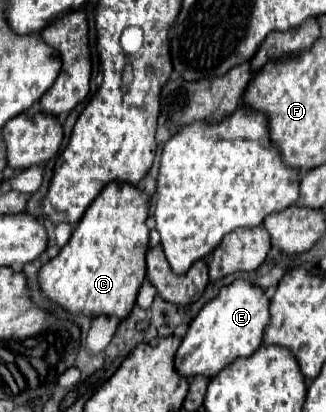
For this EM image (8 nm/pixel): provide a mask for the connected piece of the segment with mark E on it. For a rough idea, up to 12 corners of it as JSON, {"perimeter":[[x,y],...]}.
{"perimeter":[[244,280],[192,320],[174,358],[214,378],[260,348],[268,298]]}

